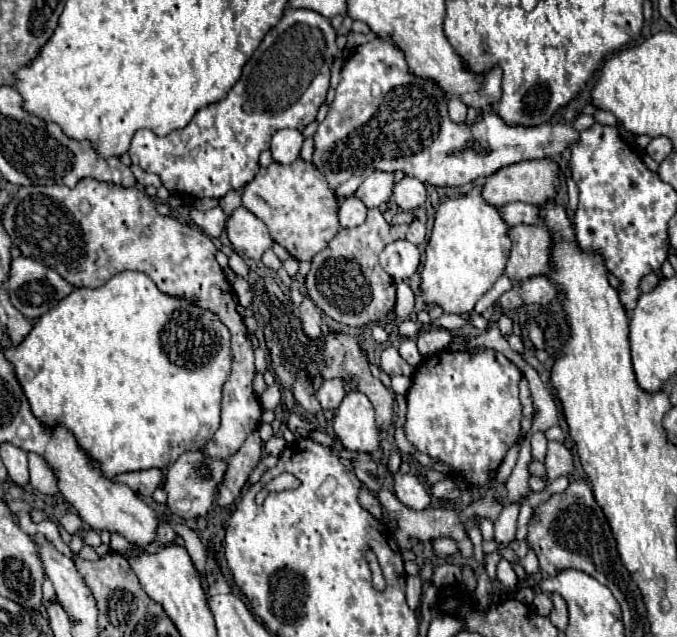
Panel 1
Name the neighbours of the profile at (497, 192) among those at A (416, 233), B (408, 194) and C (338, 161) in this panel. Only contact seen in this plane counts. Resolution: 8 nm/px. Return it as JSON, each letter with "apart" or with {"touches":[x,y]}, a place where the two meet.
{"A":"apart","B":"apart","C":{"touches":[515,163]}}

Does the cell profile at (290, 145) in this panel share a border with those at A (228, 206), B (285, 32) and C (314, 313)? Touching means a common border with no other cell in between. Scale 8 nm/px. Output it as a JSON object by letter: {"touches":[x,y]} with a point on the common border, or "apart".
{"A":"apart","B":{"touches":[282,129]},"C":"apart"}

